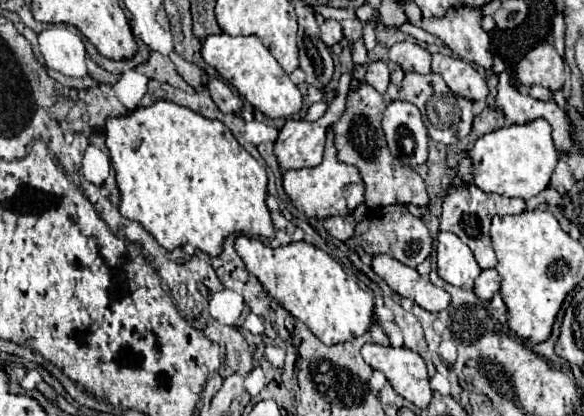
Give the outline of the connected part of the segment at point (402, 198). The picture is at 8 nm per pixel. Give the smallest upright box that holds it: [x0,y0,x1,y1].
[332,82,430,210]

